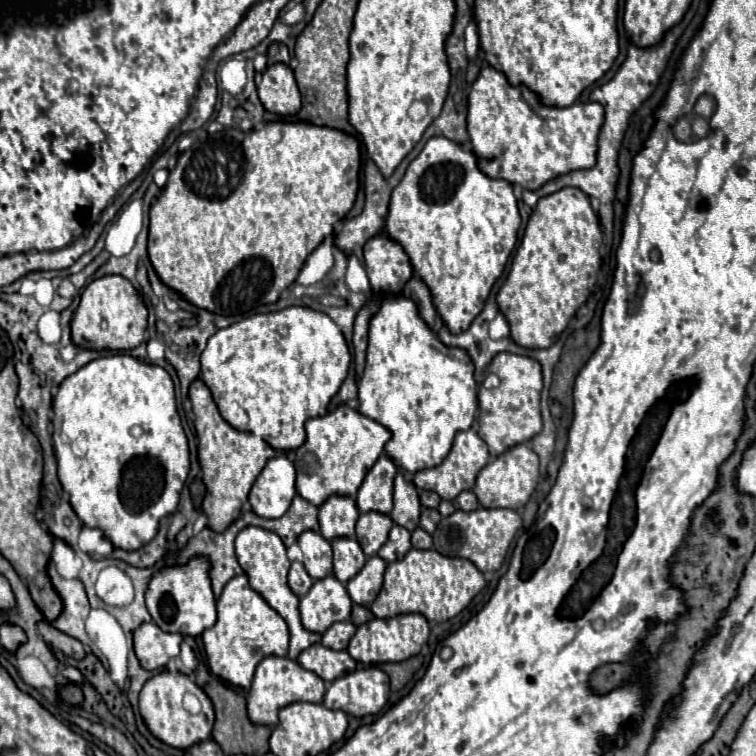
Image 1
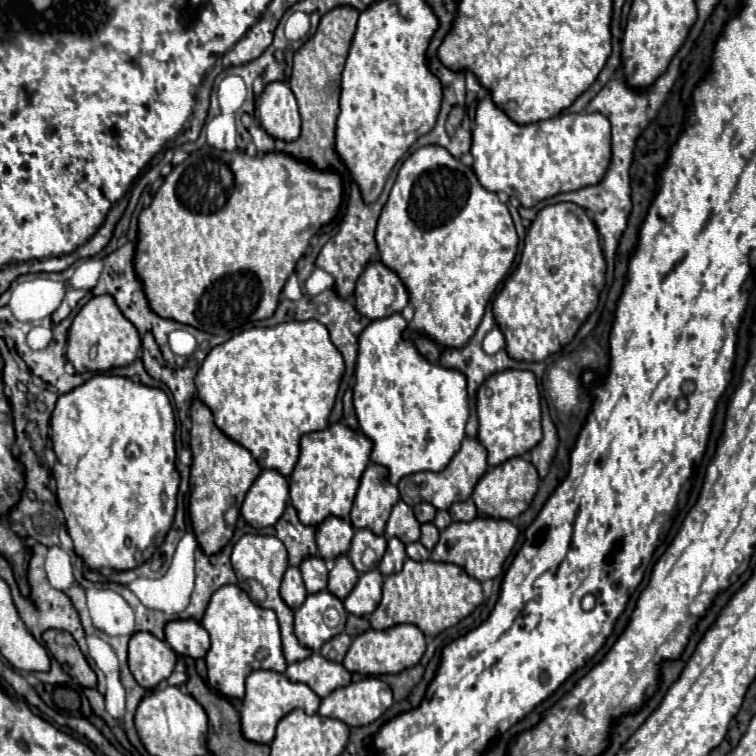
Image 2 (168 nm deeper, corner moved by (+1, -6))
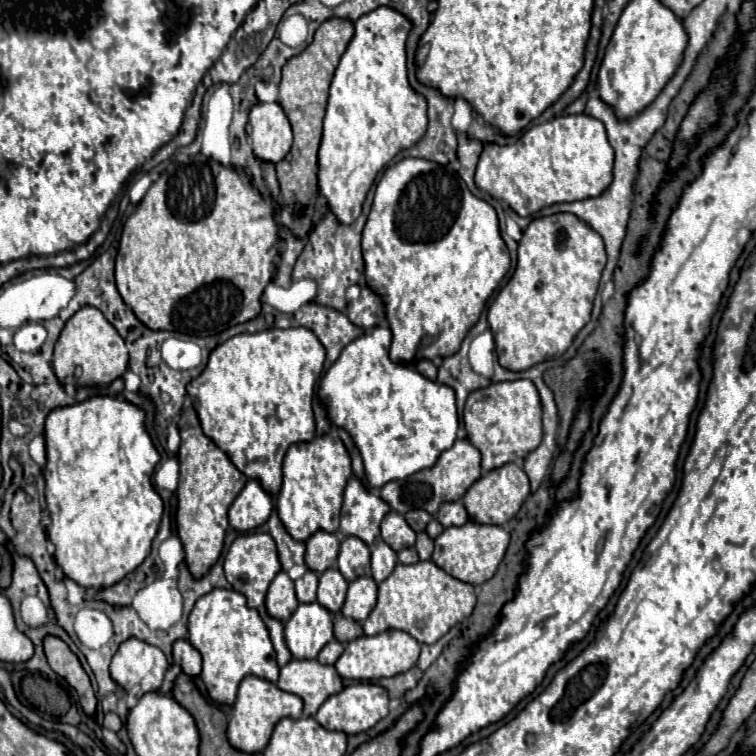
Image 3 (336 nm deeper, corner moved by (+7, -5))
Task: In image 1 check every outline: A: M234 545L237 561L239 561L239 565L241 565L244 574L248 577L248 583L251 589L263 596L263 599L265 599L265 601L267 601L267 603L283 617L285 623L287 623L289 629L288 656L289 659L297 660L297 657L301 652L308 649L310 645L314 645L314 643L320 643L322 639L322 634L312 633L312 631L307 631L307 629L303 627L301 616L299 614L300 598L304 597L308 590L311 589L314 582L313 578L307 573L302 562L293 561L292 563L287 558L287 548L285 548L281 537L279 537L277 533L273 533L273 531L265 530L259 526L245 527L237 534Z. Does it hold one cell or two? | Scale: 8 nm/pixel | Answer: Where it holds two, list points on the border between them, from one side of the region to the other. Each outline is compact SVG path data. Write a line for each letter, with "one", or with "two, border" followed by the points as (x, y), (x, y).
A: two, border (291, 562), (288, 568), (287, 584), (300, 597)

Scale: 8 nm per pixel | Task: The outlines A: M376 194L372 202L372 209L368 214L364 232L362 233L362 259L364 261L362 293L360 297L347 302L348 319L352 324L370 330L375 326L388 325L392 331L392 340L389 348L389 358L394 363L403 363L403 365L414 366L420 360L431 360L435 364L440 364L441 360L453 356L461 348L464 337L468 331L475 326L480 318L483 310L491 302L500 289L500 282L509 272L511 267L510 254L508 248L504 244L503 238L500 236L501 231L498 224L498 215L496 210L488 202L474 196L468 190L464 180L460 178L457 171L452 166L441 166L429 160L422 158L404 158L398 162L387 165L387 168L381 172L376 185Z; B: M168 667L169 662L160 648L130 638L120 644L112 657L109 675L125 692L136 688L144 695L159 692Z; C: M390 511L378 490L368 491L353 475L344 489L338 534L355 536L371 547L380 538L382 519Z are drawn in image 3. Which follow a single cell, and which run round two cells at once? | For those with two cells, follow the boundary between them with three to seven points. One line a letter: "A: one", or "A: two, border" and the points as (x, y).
A: two, border (363, 282), (383, 301), (383, 311), (387, 324)
B: one
C: one

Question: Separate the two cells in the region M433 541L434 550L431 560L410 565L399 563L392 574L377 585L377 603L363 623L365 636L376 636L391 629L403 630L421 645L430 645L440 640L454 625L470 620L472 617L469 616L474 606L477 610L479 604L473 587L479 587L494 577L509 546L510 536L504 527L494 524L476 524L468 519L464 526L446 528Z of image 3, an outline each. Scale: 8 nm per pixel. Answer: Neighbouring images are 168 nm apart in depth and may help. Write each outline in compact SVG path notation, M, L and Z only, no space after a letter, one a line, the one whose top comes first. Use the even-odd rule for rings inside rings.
M468 519L464 526L446 528L433 541L431 561L442 568L446 574L466 584L472 584L472 587L479 587L494 577L509 546L510 536L504 527L494 524L476 524Z
M431 560L419 561L410 565L399 563L395 566L392 574L377 585L377 603L363 623L364 635L376 636L376 634L386 632L386 630L403 630L403 632L408 632L421 645L434 644L449 632L454 625L472 618L469 616L472 614L474 606L477 610L479 604L474 592L472 584L466 584L466 582L446 574L442 568L436 566Z

